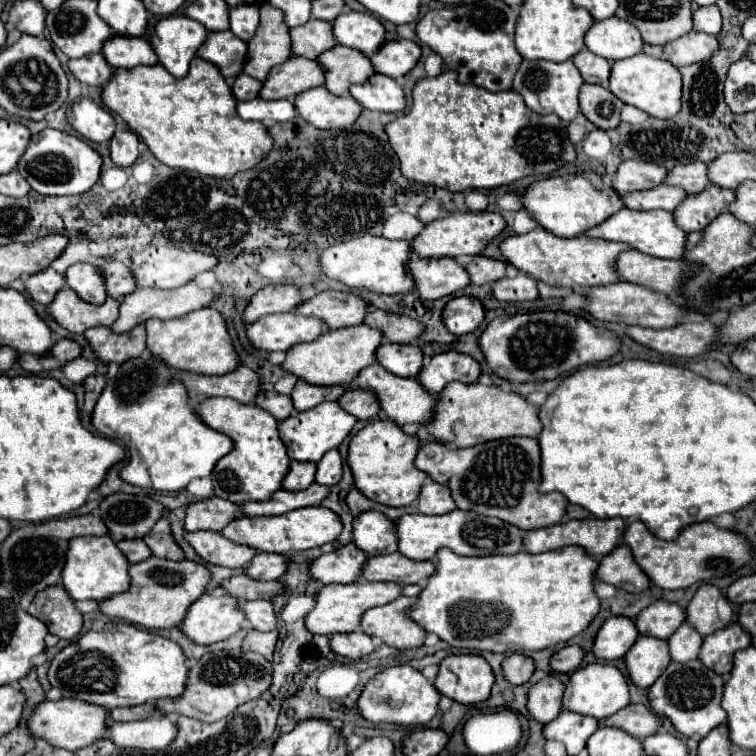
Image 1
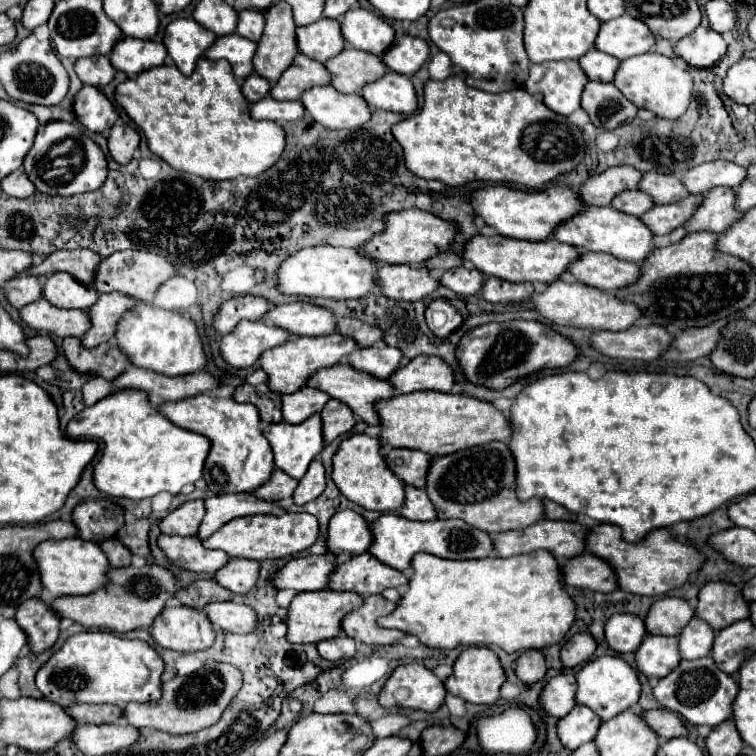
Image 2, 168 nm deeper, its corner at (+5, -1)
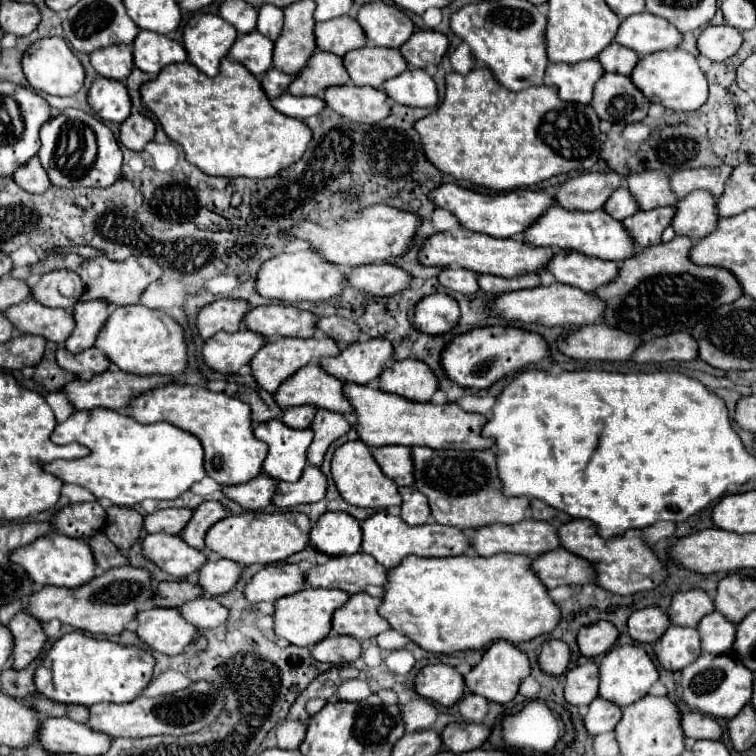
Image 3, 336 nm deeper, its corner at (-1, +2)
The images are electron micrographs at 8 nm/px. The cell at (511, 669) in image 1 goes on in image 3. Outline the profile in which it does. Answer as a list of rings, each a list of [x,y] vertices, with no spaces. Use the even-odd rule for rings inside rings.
[[[550,639],[542,645],[542,653],[538,659],[544,673],[562,675],[570,663],[570,647],[560,639]]]

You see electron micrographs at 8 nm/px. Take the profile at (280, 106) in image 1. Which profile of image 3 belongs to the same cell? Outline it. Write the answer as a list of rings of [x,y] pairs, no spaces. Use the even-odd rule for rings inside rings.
[[[282,93],[282,97],[270,99],[270,103],[284,115],[294,119],[308,119],[312,115],[318,115],[326,103],[322,97],[296,97],[290,93]]]

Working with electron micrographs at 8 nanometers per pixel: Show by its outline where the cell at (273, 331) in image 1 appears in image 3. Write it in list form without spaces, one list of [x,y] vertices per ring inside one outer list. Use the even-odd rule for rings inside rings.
[[[240,329],[232,335],[218,333],[204,343],[202,359],[212,371],[218,371],[222,375],[234,375],[242,365],[250,363],[262,343],[266,343],[264,337],[248,329]]]

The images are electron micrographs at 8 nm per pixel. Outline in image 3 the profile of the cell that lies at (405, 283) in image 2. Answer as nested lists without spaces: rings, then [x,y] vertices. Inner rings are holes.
[[[372,263],[372,265],[360,265],[352,267],[346,273],[346,285],[352,285],[358,291],[376,295],[376,297],[392,297],[402,289],[410,287],[412,277],[388,263]]]

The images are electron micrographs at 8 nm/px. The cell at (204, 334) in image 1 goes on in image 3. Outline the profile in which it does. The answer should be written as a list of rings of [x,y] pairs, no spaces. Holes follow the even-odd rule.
[[[142,305],[116,307],[106,319],[106,325],[98,333],[94,347],[104,351],[108,361],[112,361],[120,371],[134,375],[170,375],[176,377],[186,369],[186,339],[182,327],[158,309],[148,309]]]

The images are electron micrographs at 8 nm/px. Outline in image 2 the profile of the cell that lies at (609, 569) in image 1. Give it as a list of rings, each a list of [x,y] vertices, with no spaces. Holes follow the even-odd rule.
[[[584,552],[572,560],[568,560],[562,566],[564,572],[564,584],[588,588],[594,592],[614,592],[620,586],[616,584],[616,574],[604,560],[598,556],[592,556],[590,552]]]

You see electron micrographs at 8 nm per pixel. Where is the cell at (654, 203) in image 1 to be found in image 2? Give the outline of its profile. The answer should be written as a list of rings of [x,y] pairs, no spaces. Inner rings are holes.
[[[628,190],[628,192],[620,192],[614,200],[612,200],[612,208],[624,212],[624,214],[632,214],[632,216],[642,216],[644,212],[648,212],[648,208],[652,208],[652,196],[648,196],[646,192],[640,190]]]

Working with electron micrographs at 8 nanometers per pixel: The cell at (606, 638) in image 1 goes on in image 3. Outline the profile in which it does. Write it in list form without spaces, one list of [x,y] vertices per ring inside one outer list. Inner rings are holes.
[[[660,607],[638,609],[628,619],[628,633],[638,643],[656,643],[670,627],[668,613]]]

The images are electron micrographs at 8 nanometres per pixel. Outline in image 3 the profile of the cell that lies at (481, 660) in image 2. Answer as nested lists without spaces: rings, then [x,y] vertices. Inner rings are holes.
[[[496,641],[484,653],[482,661],[476,667],[472,667],[472,671],[464,679],[466,679],[466,687],[472,693],[482,695],[488,701],[496,701],[496,703],[504,705],[504,703],[510,703],[516,697],[522,679],[526,679],[530,675],[530,671],[532,671],[532,663],[530,663],[530,659],[524,651],[520,651],[518,647],[514,647],[508,641]]]

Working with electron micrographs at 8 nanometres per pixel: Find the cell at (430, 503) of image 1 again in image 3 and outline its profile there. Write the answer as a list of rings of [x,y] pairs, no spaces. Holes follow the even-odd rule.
[[[400,487],[400,495],[402,495],[402,505],[404,505],[400,517],[412,527],[428,523],[430,519],[428,499],[416,487]]]

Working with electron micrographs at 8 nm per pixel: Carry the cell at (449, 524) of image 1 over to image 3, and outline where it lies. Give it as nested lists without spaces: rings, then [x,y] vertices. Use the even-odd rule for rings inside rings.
[[[378,511],[366,521],[362,521],[362,553],[372,555],[380,565],[386,569],[392,569],[398,565],[404,557],[416,555],[416,557],[450,557],[450,555],[464,555],[470,549],[470,537],[462,533],[458,527],[438,525],[438,523],[426,523],[418,527],[406,525],[400,517],[390,515],[386,511]]]

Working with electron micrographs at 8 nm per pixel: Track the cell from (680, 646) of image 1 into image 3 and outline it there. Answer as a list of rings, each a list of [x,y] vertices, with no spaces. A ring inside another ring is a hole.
[[[714,611],[706,615],[698,623],[700,639],[702,639],[702,649],[712,653],[712,655],[724,655],[732,651],[734,645],[734,633],[736,633],[736,623],[726,621],[722,613]]]

